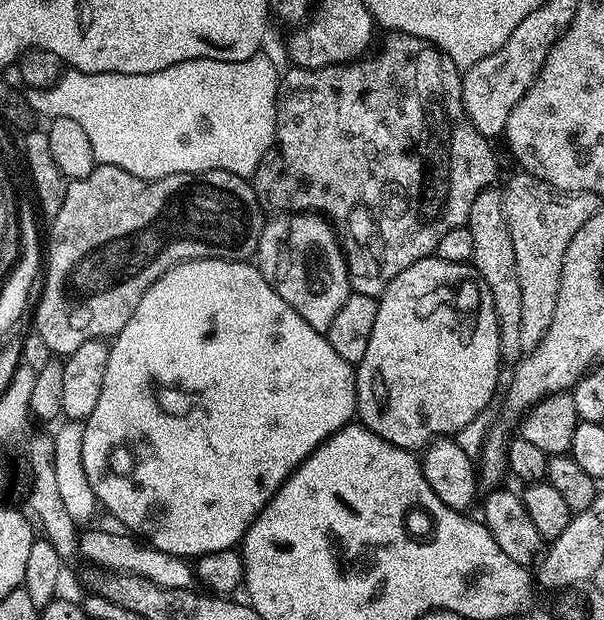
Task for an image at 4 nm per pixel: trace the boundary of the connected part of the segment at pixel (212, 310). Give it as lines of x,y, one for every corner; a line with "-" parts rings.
187,259
184,263
177,263
167,273
163,273
163,277
159,277
159,281
155,281
155,285
151,285
151,289
147,289
147,293
143,293
143,301
139,301
139,305
135,305
135,313
131,313
131,321
127,321
127,325
123,325
123,329
118,335
112,336
107,357
107,373
103,376
103,390
99,393
99,401
95,404
91,417
84,420
83,423
85,427
83,433
83,470
98,504
102,508
106,507
122,523
120,526
126,532
147,541
149,546
154,547
157,551
182,557
190,557
189,555
200,557
207,553
222,551
228,547
236,548
244,540
247,529
253,524
255,517
259,517
259,513
269,504
271,497
275,497
275,493
285,484
289,474
297,470
297,466
319,444
331,438
340,427
349,426
356,413
357,373
354,364
343,361
343,357
339,357
339,353
335,353
335,349
331,349
328,338
322,332
311,329
311,325
307,325
307,321
303,321
303,317
299,317
299,313
295,313
295,309
291,309
291,305
287,305
287,301
283,301
283,297
279,297
279,293
275,293
275,289
261,276
261,272
252,262
235,259

